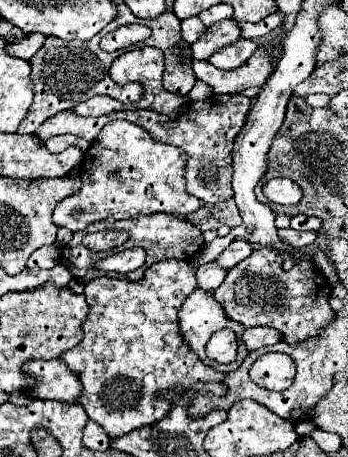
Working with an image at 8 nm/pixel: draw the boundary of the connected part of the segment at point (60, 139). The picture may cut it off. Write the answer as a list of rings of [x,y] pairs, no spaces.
[[[65,134],[65,136],[53,136],[53,138],[49,138],[47,142],[45,142],[45,146],[47,146],[47,150],[49,152],[53,152],[53,154],[59,154],[59,152],[63,152],[65,148],[69,148],[69,146],[79,146],[83,152],[89,148],[89,140],[81,140],[79,136],[73,136],[73,134]]]

